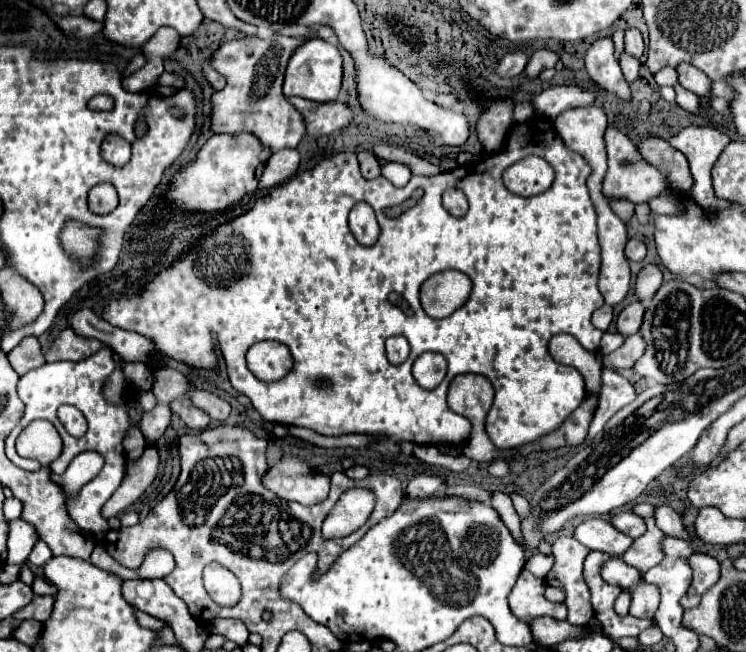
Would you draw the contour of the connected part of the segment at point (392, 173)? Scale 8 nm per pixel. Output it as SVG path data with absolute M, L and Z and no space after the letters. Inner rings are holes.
M395 162L393 168L389 168L389 166L383 168L383 176L387 176L389 180L395 180L395 186L405 186L409 182L409 178L413 176L413 172L407 164Z

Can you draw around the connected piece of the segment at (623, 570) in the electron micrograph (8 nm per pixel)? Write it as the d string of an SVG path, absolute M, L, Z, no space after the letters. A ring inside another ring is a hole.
M611 558L607 560L607 564L603 564L601 568L601 576L607 584L615 584L615 586L621 586L621 588L629 588L629 586L635 586L641 578L641 574L627 566L621 558Z

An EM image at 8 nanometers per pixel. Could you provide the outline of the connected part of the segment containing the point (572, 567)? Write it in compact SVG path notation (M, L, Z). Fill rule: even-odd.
M561 538L553 544L555 566L547 574L547 584L559 586L565 592L567 618L571 624L587 626L593 618L593 608L589 600L589 590L583 582L583 560L587 556L587 548L577 540Z

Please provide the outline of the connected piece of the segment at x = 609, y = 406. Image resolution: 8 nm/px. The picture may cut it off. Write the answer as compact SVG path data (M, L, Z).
M603 370L601 378L603 380L601 380L601 390L599 390L599 406L595 410L595 416L593 416L593 422L591 422L591 428L589 428L591 438L597 436L597 432L603 430L607 420L617 410L621 410L623 406L627 406L629 402L635 400L635 388L619 372Z

